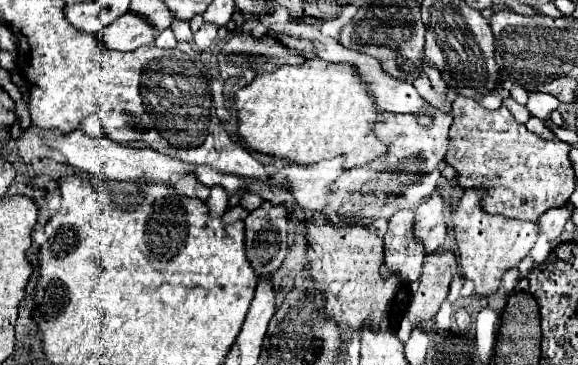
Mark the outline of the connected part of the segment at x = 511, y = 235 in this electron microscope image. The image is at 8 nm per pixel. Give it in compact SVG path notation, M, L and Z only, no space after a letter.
M466 189L452 217L452 225L456 231L460 273L464 279L474 283L478 295L490 295L500 287L502 273L510 267L516 267L534 247L538 237L538 221L500 219L500 215L490 215L482 209L482 197L484 189Z

